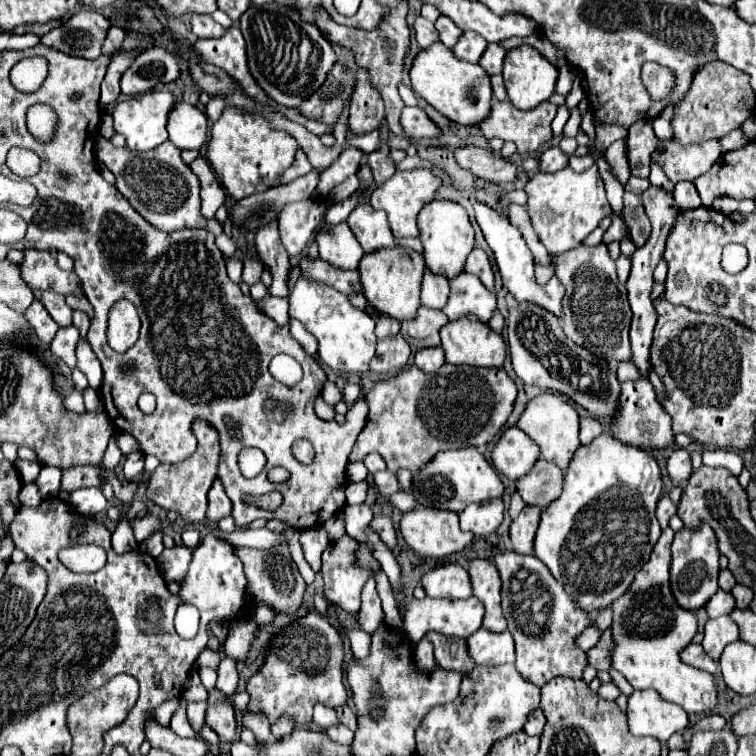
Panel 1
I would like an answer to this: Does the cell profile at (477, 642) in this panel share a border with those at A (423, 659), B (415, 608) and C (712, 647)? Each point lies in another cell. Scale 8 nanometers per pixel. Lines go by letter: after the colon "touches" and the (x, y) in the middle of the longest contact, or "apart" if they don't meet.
A: apart
B: touches (474, 632)
C: apart

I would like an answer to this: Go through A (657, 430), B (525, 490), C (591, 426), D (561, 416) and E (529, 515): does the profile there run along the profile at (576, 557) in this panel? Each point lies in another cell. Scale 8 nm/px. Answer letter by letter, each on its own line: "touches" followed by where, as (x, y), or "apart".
A: touches (620, 440)
B: touches (560, 492)
C: touches (593, 439)
D: touches (571, 457)
E: touches (535, 531)

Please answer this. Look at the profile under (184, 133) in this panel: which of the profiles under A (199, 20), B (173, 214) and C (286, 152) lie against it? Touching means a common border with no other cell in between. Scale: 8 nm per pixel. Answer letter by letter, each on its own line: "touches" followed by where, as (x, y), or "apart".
A: apart
B: touches (174, 144)
C: touches (207, 136)

